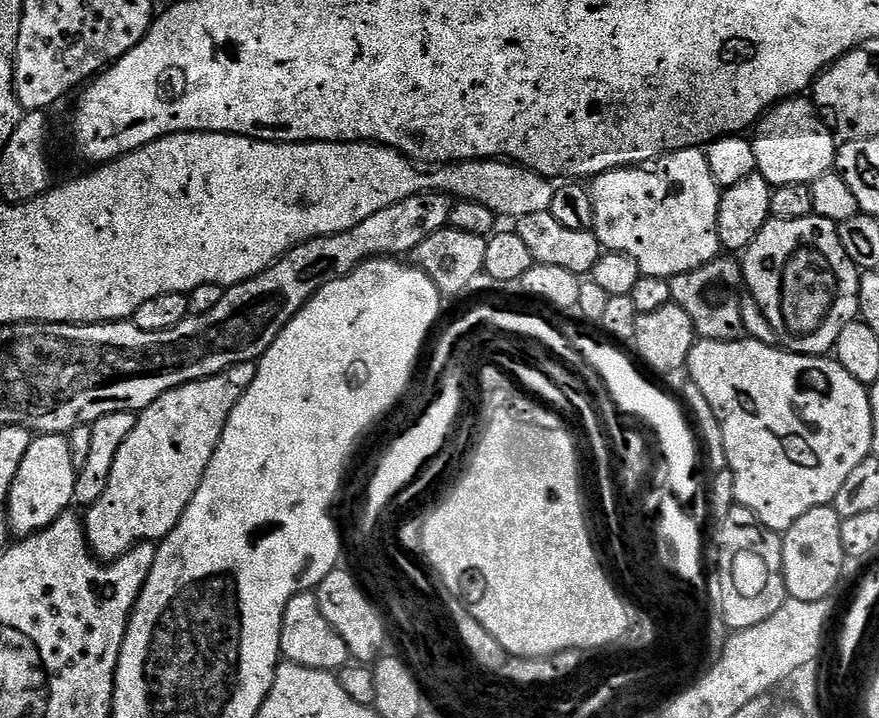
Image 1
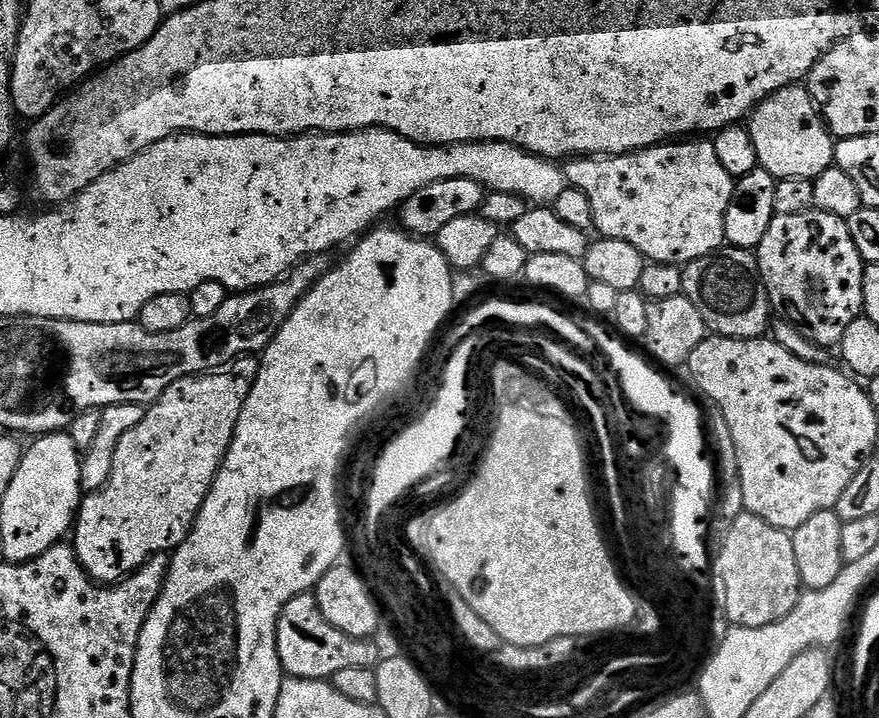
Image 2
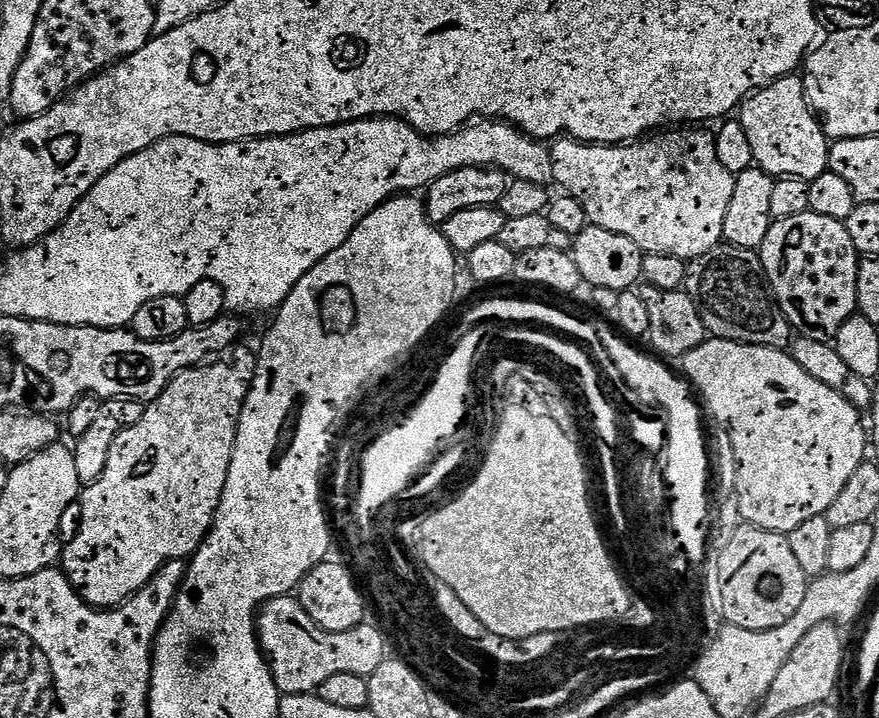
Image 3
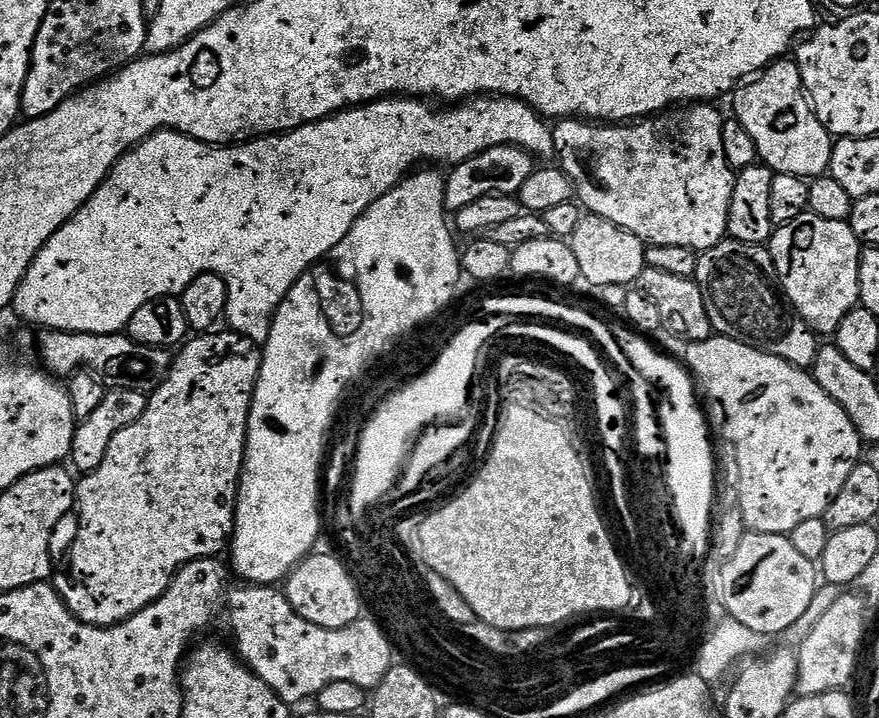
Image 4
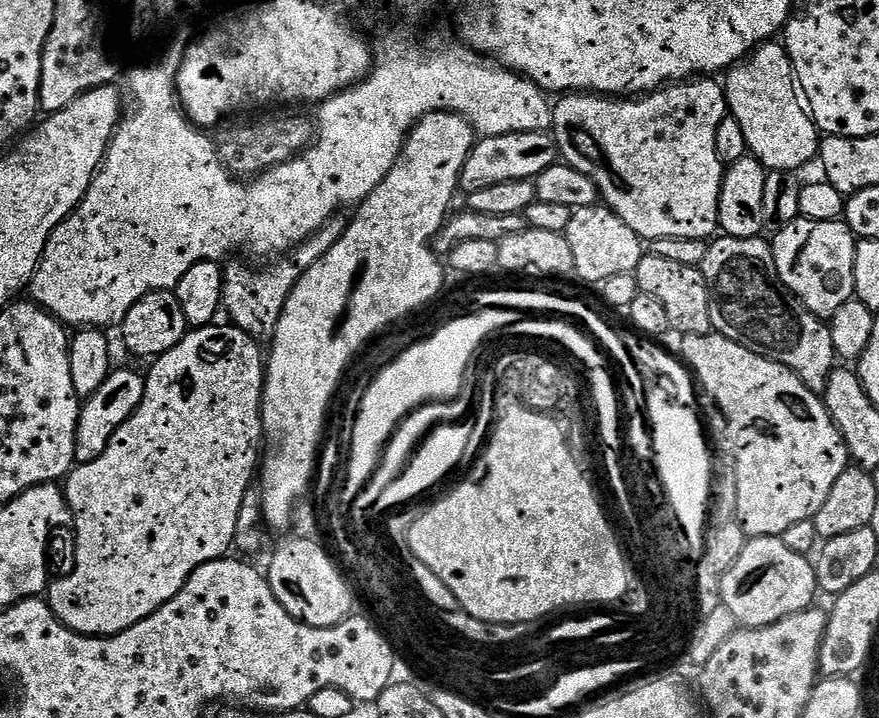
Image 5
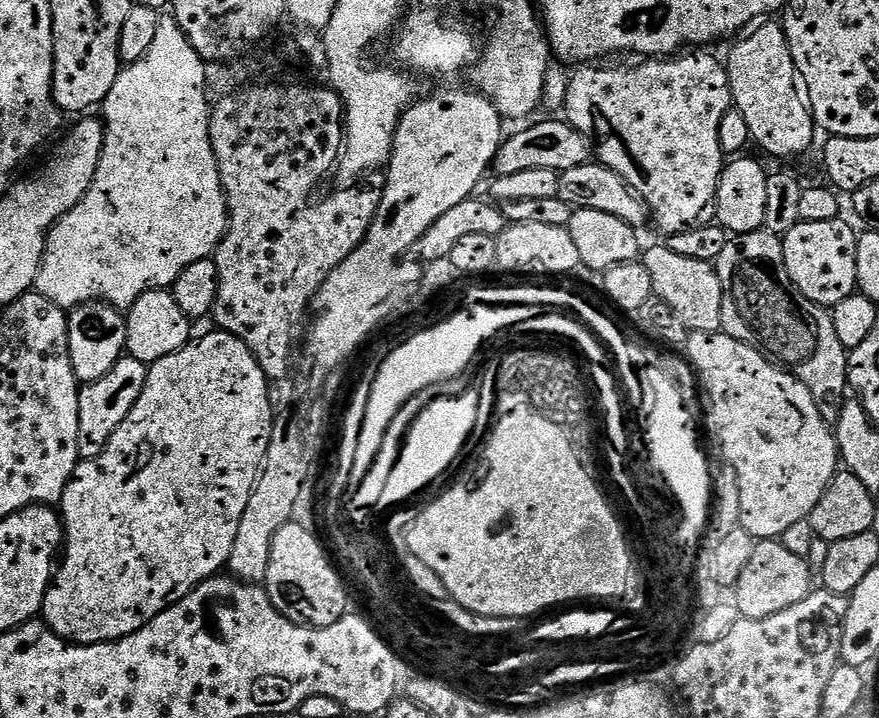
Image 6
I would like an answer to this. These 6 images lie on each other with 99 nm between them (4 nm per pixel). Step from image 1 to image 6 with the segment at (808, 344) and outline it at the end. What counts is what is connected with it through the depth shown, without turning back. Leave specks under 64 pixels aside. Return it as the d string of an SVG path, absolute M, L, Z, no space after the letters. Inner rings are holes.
M837 218L830 221L803 221L795 224L782 237L784 241L784 261L786 270L810 302L831 309L838 302L850 298L856 291L856 241L857 229L852 229Z

